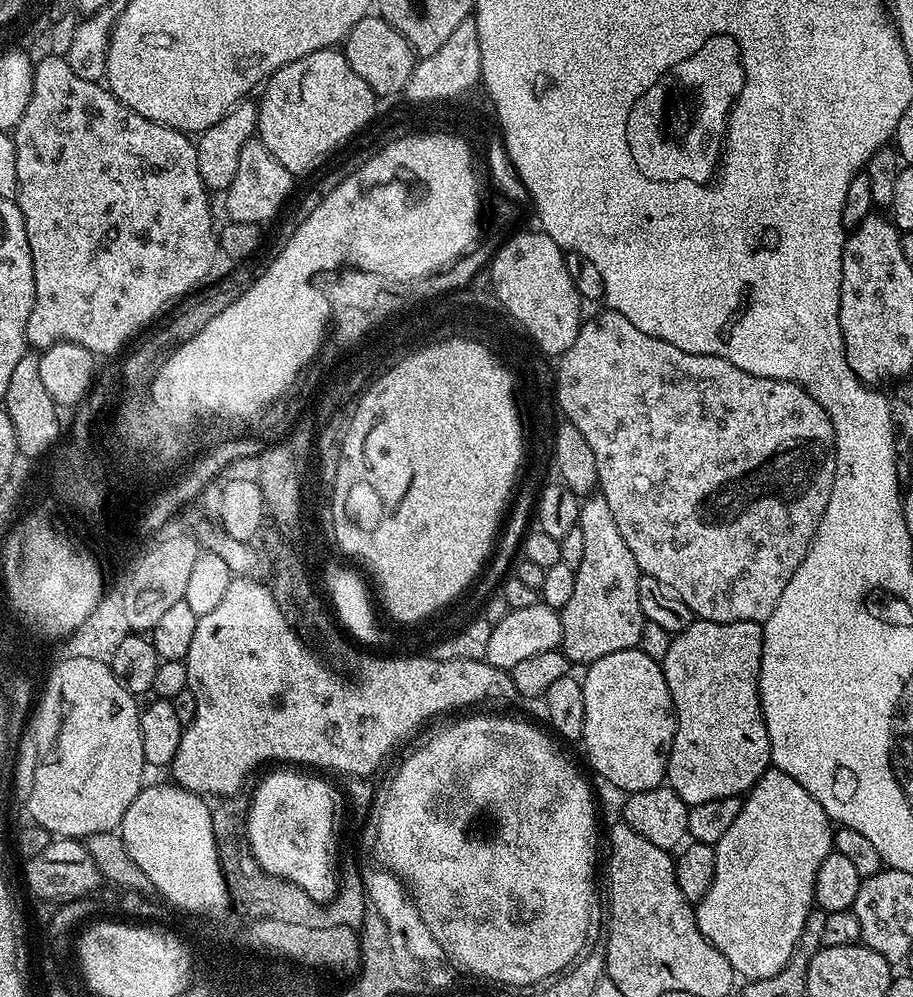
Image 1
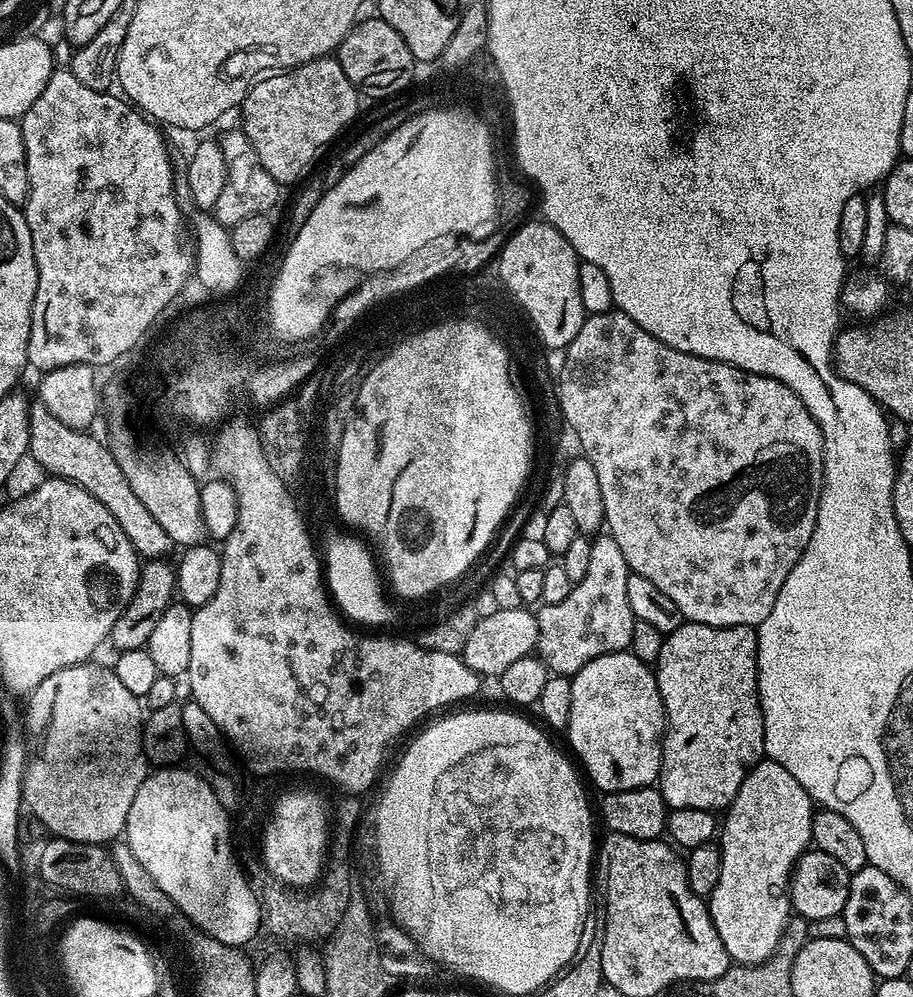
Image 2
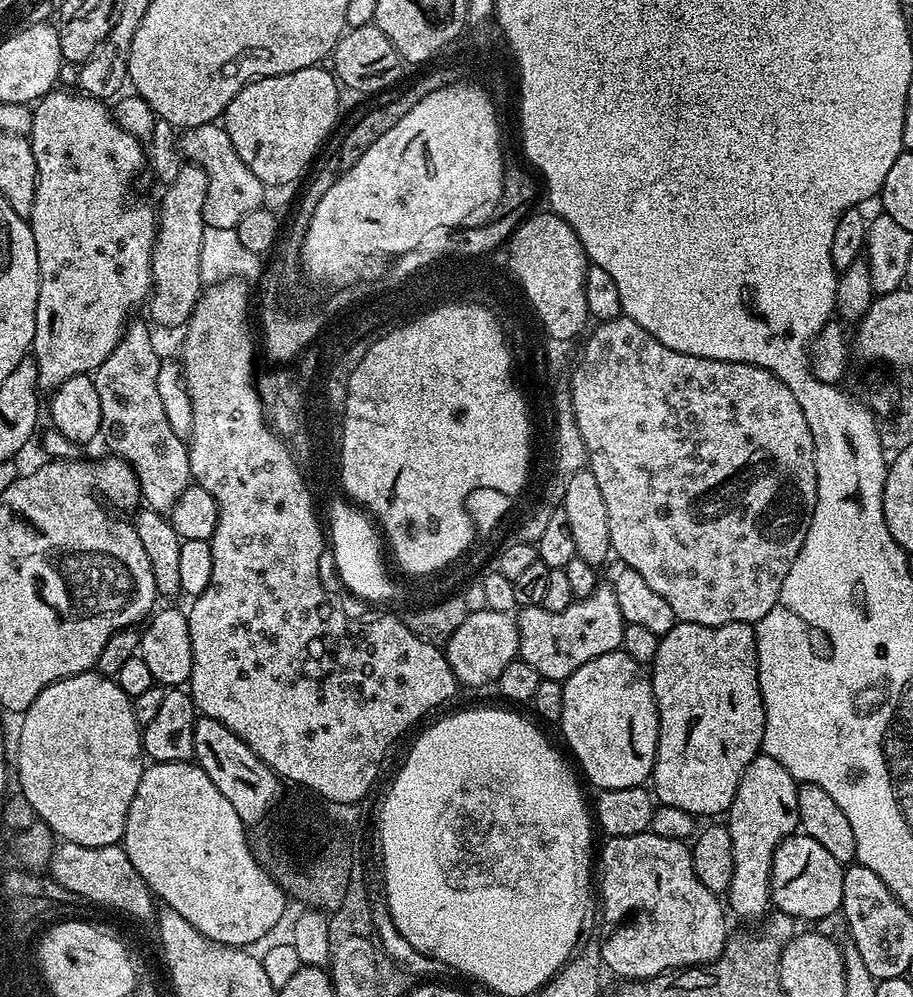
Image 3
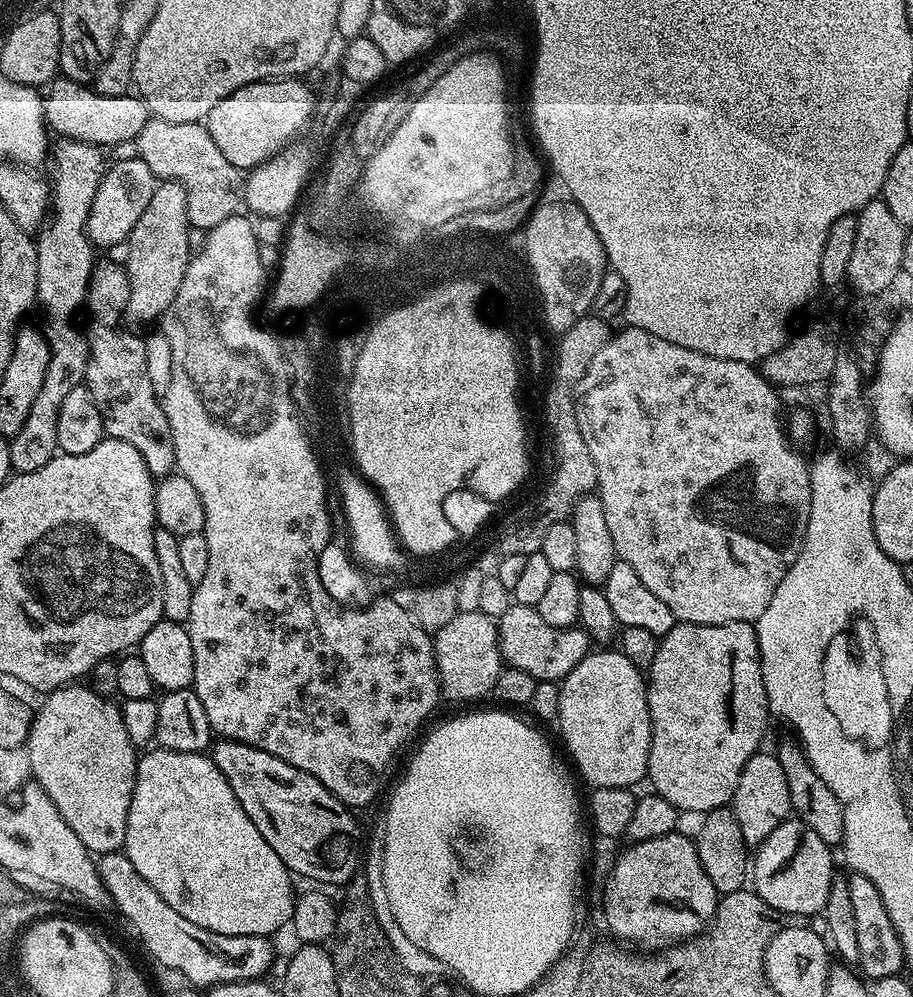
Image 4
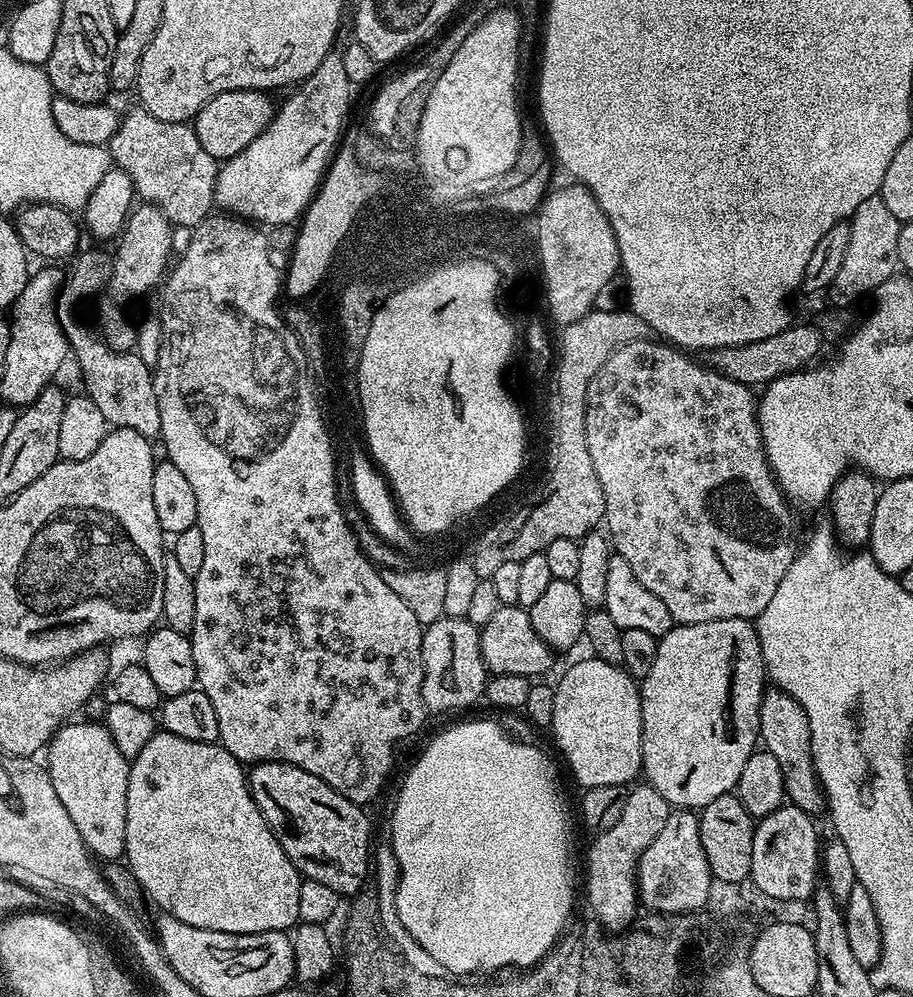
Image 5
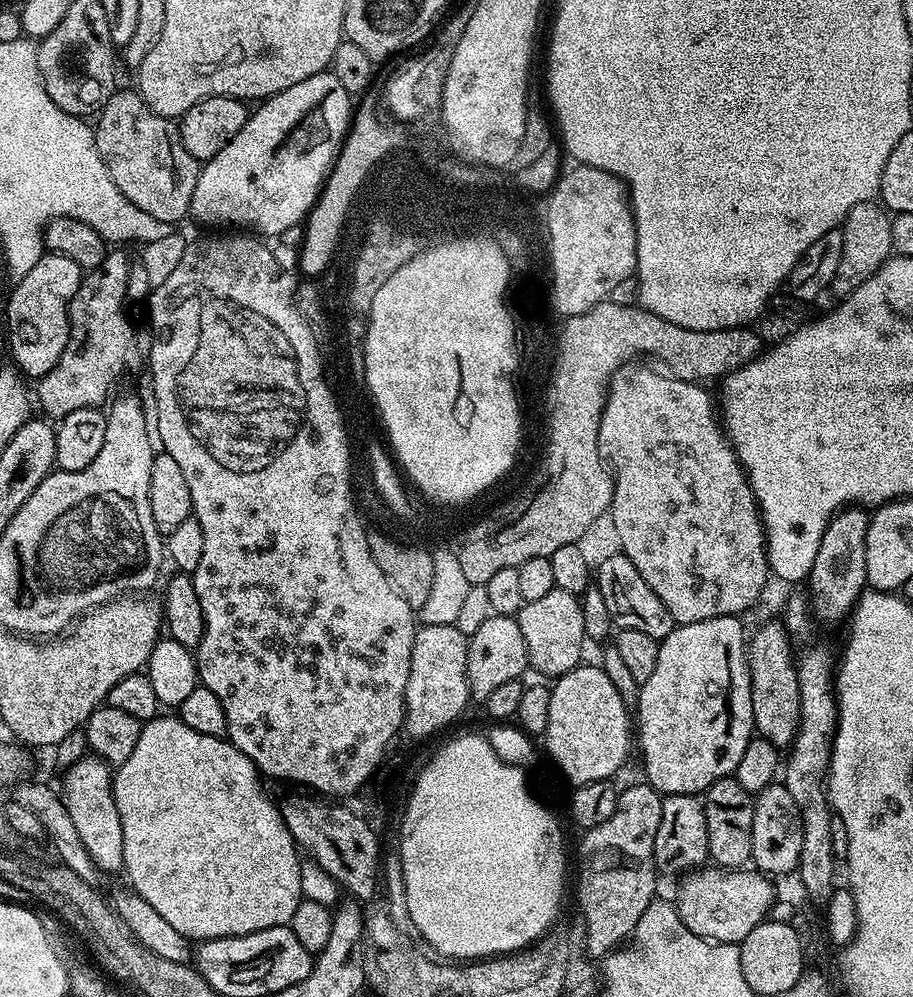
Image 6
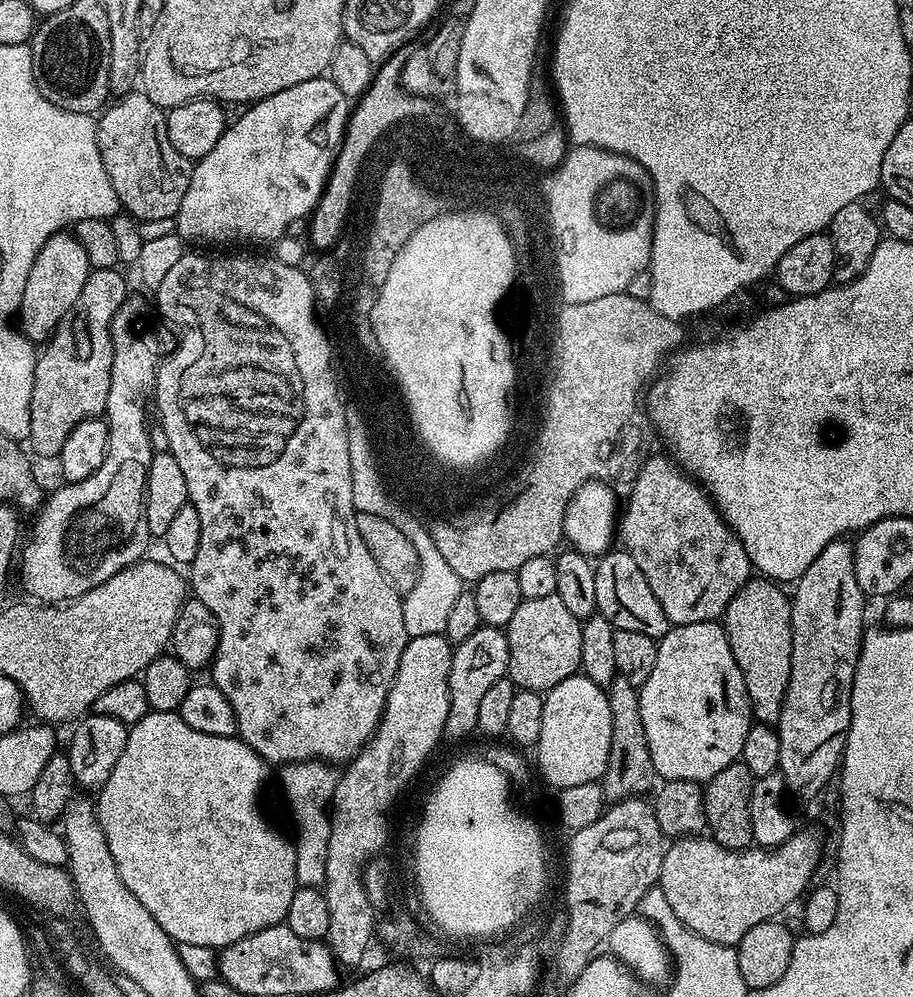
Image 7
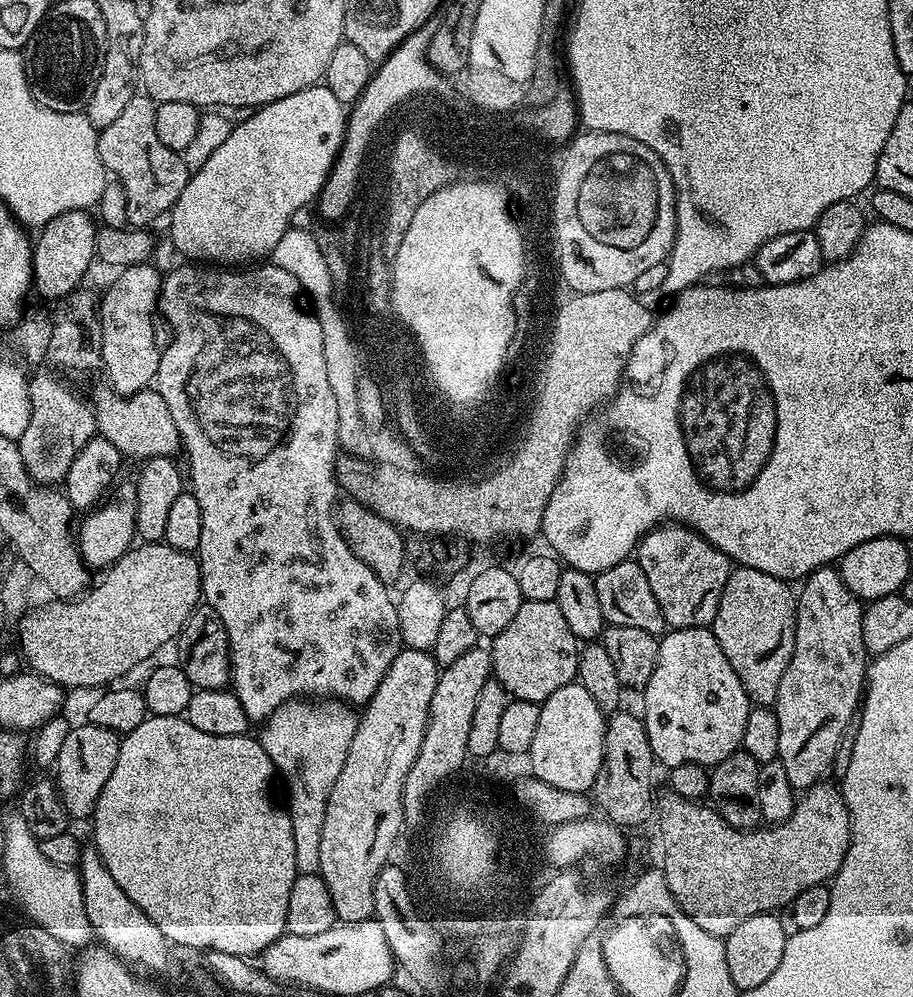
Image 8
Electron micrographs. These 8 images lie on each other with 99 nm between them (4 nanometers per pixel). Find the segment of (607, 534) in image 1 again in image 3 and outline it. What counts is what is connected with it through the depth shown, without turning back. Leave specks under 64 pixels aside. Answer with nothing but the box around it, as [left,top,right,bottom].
[515,582,625,682]

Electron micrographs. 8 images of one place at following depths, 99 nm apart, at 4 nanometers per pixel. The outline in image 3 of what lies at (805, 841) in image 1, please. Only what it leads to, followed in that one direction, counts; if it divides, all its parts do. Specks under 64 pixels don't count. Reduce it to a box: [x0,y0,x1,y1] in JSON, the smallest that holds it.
[726,754,799,921]

